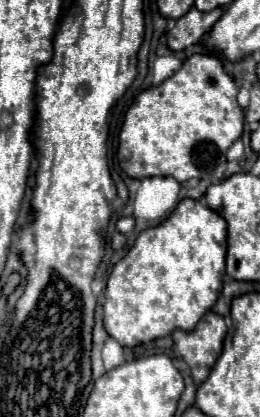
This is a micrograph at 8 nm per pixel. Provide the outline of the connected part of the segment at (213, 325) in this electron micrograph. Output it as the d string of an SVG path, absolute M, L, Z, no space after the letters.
M216 312L204 314L192 332L184 330L172 332L174 344L182 354L184 362L190 366L196 384L202 384L208 378L212 366L216 364L222 352L224 336L226 336L226 322Z

